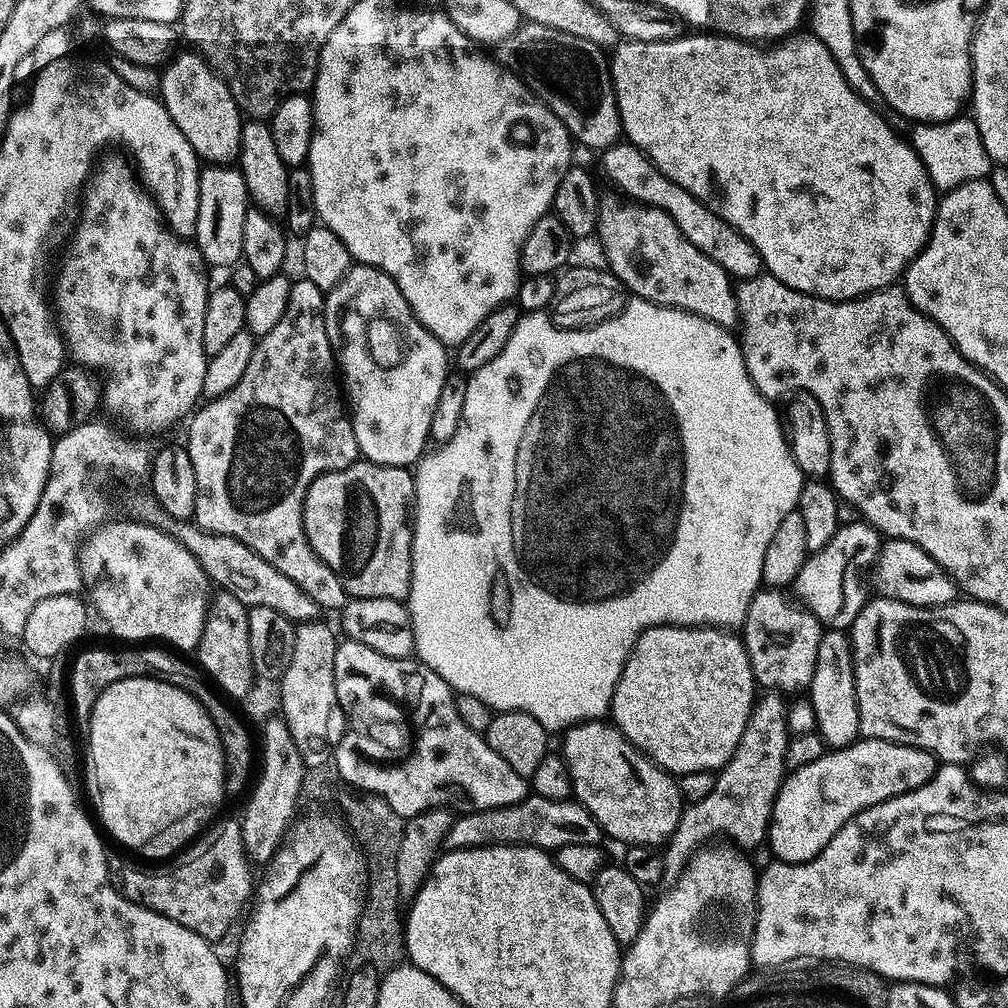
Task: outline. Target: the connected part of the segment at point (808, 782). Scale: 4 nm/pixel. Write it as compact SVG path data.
M867 738L857 739L856 743L849 744L846 748L838 748L835 750L825 751L822 758L818 758L818 762L810 762L810 766L802 766L802 770L797 772L788 772L784 777L783 784L780 785L776 801L772 804L772 818L768 825L766 833L767 843L772 843L772 852L777 861L785 864L803 864L806 860L813 860L815 856L824 849L830 842L830 838L834 838L834 834L846 822L850 822L862 810L866 810L875 804L881 804L890 799L891 796L901 796L904 792L912 792L916 788L921 788L926 782L930 782L934 775L934 757L926 748L914 748L910 744L893 744L890 740L869 740Z

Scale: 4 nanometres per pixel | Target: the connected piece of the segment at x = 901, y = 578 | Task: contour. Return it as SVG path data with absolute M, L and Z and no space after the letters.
M885 539L880 546L880 555L874 561L874 569L872 580L876 583L876 588L881 597L889 600L901 600L907 604L913 604L919 608L934 608L941 604L950 604L957 599L958 589L955 582L945 574L938 566L938 562L934 562L934 558L930 558L930 554L926 554L926 550L922 550L914 542L909 540L893 540Z

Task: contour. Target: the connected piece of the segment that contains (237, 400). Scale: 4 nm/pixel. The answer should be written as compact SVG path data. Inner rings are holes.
M303 278L292 280L286 310L282 318L278 318L278 326L255 341L250 366L246 366L246 374L242 374L238 386L219 400L208 400L187 421L186 447L196 479L195 523L208 532L241 540L270 562L270 566L286 574L286 578L297 584L321 609L340 610L346 603L342 582L334 570L322 562L304 533L304 499L308 487L325 472L337 472L357 463L360 456L360 447L342 399L336 373L338 364L324 321L325 299L326 294L314 286L314 282Z

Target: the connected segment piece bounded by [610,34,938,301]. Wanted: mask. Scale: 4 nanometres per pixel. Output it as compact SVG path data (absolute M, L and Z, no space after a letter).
M685 34L679 36L676 40L670 42L654 42L653 44L643 44L640 40L628 40L615 45L614 51L610 56L610 71L612 74L612 89L616 92L616 105L620 111L620 126L623 135L626 137L627 143L635 144L646 153L652 160L652 165L655 166L663 176L668 176L675 184L682 186L690 194L694 194L694 198L702 201L711 212L716 212L719 216L723 216L727 224L731 224L733 228L737 228L739 232L745 236L750 243L756 247L763 267L767 269L771 275L777 276L783 284L790 286L799 292L805 292L811 296L817 296L823 300L854 300L861 296L867 296L870 292L878 292L882 288L895 285L901 279L902 273L907 269L920 254L921 248L928 242L928 237L932 235L932 224L936 218L936 209L938 207L938 192L934 187L932 180L928 177L928 172L924 168L924 163L920 161L916 151L912 149L911 143L907 139L899 140L897 133L884 132L884 128L880 128L880 124L876 124L876 148L880 148L880 144L884 144L884 148L880 148L880 152L888 152L888 164L892 164L892 168L896 168L896 176L892 176L892 180L884 180L884 188L844 188L842 182L836 176L836 152L844 152L842 140L834 134L836 132L836 92L842 86L848 86L846 78L842 74L842 70L838 70L838 62L834 62L834 58L830 54L830 50L826 50L826 46L822 46L820 39L811 34L792 34L787 38L781 39L779 42L773 43L771 46L761 46L756 42L746 40L737 40L723 34Z

